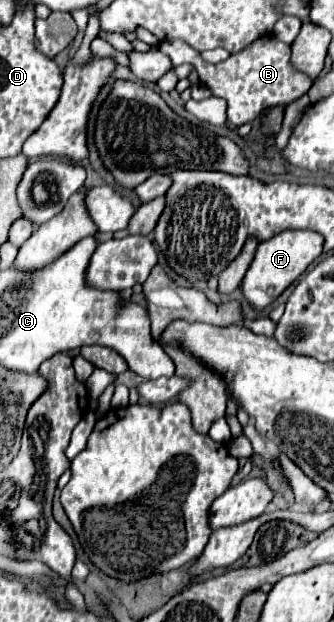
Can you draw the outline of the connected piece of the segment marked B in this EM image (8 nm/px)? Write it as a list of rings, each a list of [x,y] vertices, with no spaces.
[[[272,34],[252,42],[248,50],[232,54],[220,64],[206,64],[200,58],[192,62],[198,70],[200,80],[212,90],[214,96],[220,96],[228,102],[228,122],[232,126],[242,126],[252,122],[264,108],[288,106],[308,92],[312,80],[296,70],[290,70],[290,48],[278,42]]]

